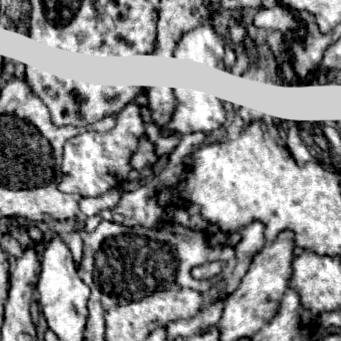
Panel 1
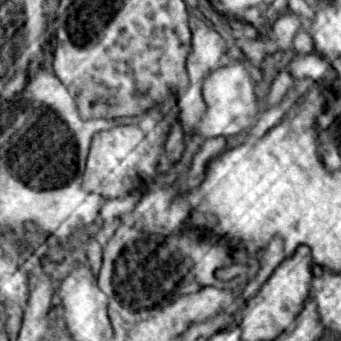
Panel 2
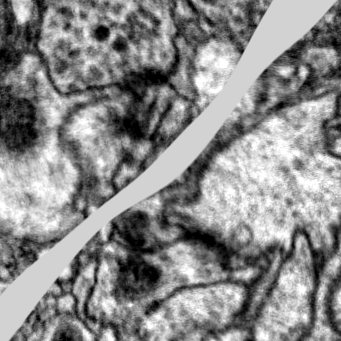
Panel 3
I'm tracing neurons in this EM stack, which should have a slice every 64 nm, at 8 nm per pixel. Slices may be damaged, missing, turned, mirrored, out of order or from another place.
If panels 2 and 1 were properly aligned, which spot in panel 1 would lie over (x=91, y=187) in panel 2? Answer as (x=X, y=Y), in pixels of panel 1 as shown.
(x=69, y=188)

